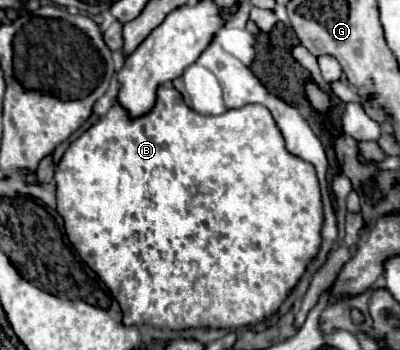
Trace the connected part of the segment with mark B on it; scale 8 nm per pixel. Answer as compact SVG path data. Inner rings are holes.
M159 87L157 103L151 113L129 119L127 111L119 105L113 105L109 113L89 127L77 141L65 151L59 169L55 173L57 181L57 211L65 219L65 233L71 245L79 251L81 259L99 275L107 285L111 295L117 299L123 311L125 325L151 325L159 329L193 329L193 327L211 327L211 329L231 329L243 325L259 325L275 315L281 303L299 283L307 265L317 257L321 245L321 227L323 227L323 203L319 193L319 181L315 167L289 155L285 149L283 135L269 113L261 105L245 105L241 109L229 109L223 115L197 115L183 101L183 95L173 87Z

